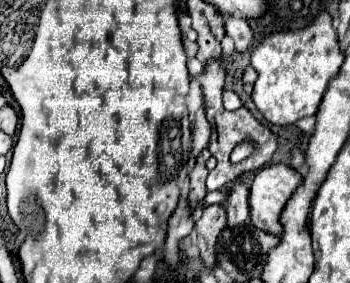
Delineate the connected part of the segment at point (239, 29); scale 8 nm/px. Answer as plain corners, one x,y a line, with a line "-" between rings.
229,16
225,20
225,32
227,32
227,36
231,36
235,40
237,52
249,50
253,40
255,40
255,34
253,34
253,30
251,30
251,26
249,26
249,22
245,18

